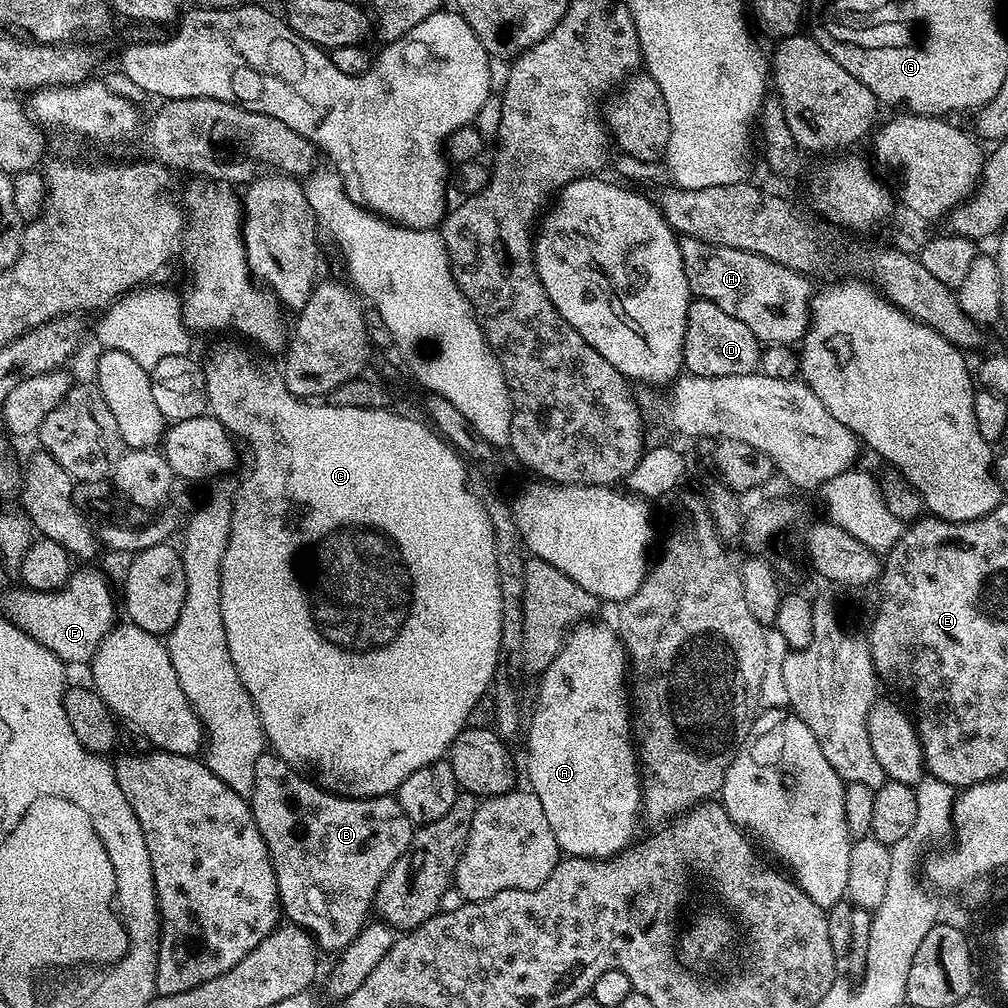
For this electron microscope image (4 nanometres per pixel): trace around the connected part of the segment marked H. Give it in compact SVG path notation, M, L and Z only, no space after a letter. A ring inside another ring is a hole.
M683 237L679 245L688 291L695 299L714 302L730 318L750 326L761 345L796 346L803 341L812 322L814 287L809 277L758 254L707 244L698 238Z

